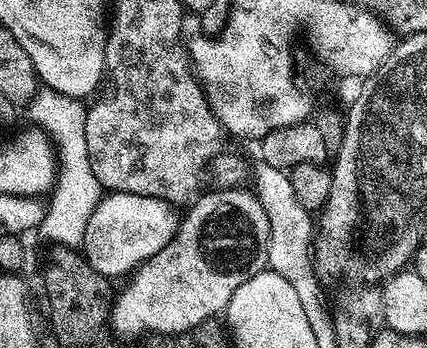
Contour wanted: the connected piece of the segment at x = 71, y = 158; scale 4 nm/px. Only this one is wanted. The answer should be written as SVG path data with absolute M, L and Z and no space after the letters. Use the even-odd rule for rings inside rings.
M45 87L39 88L37 96L28 106L30 117L34 120L31 122L49 134L56 148L59 173L48 197L46 218L40 226L40 233L47 237L47 242L55 245L81 246L88 219L104 196L102 184L96 179L88 159L88 143L84 135L86 111L87 106L79 98L68 97Z

